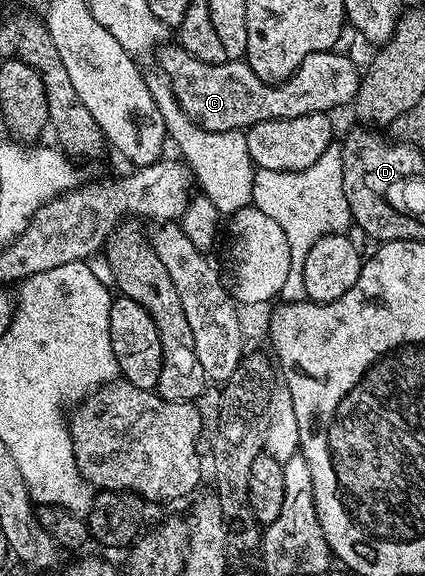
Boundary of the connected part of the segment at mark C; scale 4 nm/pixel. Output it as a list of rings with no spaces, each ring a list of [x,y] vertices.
[[[176,42],[165,43],[155,56],[161,74],[168,79],[166,86],[180,109],[207,132],[238,132],[250,129],[258,122],[298,118],[309,112],[331,113],[332,108],[351,105],[355,101],[362,75],[348,54],[340,50],[315,52],[302,58],[298,70],[279,84],[262,82],[243,59],[207,64],[194,58]]]

